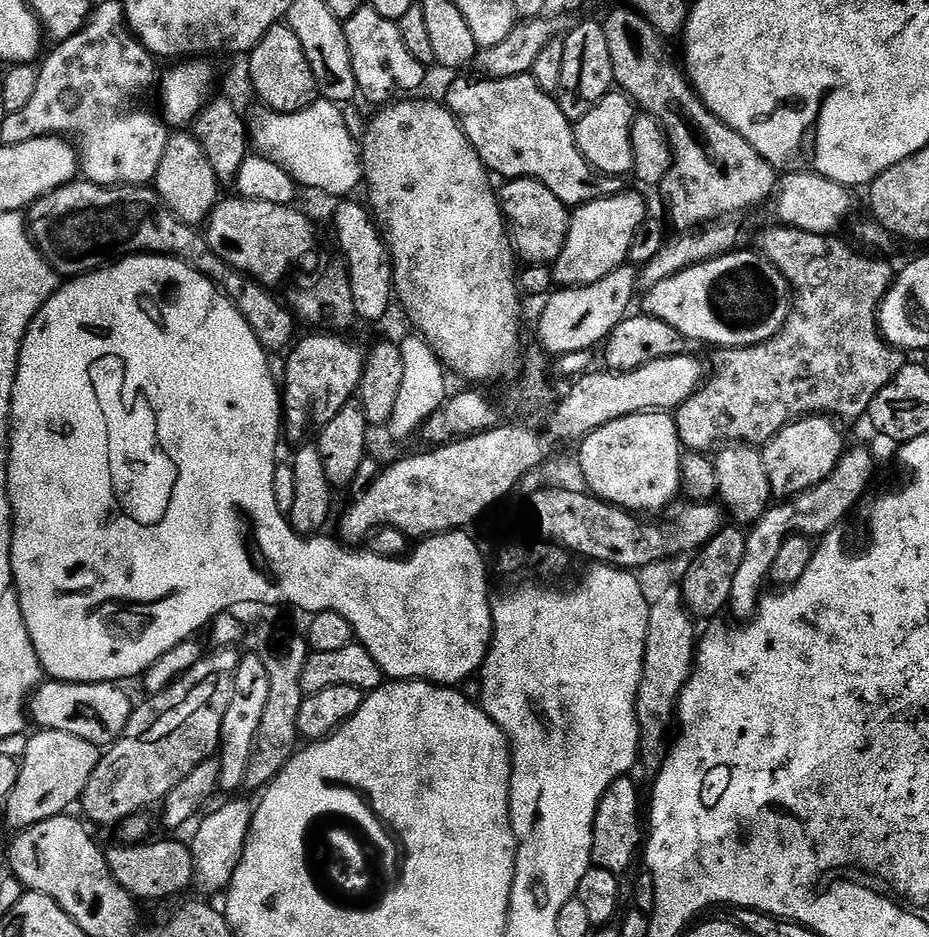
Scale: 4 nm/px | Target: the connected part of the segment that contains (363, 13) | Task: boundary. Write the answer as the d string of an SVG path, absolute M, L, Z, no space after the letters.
M362 7L343 21L344 33L350 46L350 58L354 66L356 87L361 97L365 96L375 106L387 106L409 94L416 94L424 84L426 66L406 50L406 42L402 42L400 25L390 18L382 18L378 10Z

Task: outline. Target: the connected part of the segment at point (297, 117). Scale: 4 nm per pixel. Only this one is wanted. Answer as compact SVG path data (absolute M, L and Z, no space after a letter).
M317 98L316 101L314 101L313 104L310 106L306 106L302 110L298 110L297 112L273 112L271 108L261 107L259 109L260 112L256 112L252 116L250 116L250 140L253 145L256 144L261 153L263 155L279 162L283 166L286 171L290 172L292 174L293 180L296 181L297 185L303 186L304 184L308 188L317 188L320 192L325 192L328 196L340 196L336 198L344 198L347 197L349 194L352 194L352 191L355 190L356 187L361 187L362 184L362 152L361 149L358 147L358 140L356 137L356 140L354 137L352 137L352 132L350 129L348 129L348 124L346 121L344 121L344 116L339 107L337 105L331 104L326 99L323 98Z

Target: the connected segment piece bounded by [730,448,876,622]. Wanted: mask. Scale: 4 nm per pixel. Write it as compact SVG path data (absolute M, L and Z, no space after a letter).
M856 448L853 452L852 449L845 451L830 478L818 482L816 488L773 503L764 511L760 521L747 529L746 554L742 554L738 574L734 574L734 590L730 590L730 612L740 619L737 621L744 622L756 615L756 609L760 607L762 599L760 587L769 583L774 557L777 556L778 550L782 550L782 542L786 542L786 538L791 536L827 537L863 498L875 472L876 460L870 449Z

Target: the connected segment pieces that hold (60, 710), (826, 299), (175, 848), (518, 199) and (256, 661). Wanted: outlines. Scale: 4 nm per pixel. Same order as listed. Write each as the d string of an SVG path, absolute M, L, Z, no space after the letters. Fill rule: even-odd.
M49 679L32 693L26 712L31 723L33 720L37 724L35 726L37 729L62 730L66 734L74 734L74 738L86 738L86 742L97 746L111 746L119 740L120 735L126 730L128 719L131 718L134 711L134 704L128 701L127 694L120 688L123 687L112 682L107 684L71 684L65 680Z
M775 227L768 228L761 234L758 248L762 255L788 279L788 287L792 293L788 320L782 326L782 330L778 330L778 334L774 334L774 338L770 338L766 342L755 344L749 348L721 348L711 353L713 356L712 364L710 360L710 368L711 371L713 368L716 373L713 376L711 373L710 378L705 379L704 383L700 385L699 390L690 398L686 398L686 402L682 402L682 406L675 409L674 412L676 429L680 435L680 443L689 452L707 453L709 450L715 449L725 442L743 442L753 446L764 446L767 445L769 440L776 437L788 424L791 424L793 420L799 420L801 416L823 414L833 417L840 422L845 422L844 420L863 421L867 417L870 402L874 402L874 398L878 398L878 390L882 390L882 386L889 384L898 374L898 370L902 370L906 363L905 353L899 348L892 347L880 335L880 326L878 323L880 304L883 302L884 295L888 292L889 286L892 285L894 268L891 268L884 260L871 260L870 257L863 256L860 252L855 252L850 245L836 240L840 238L837 238L835 235L819 236L818 234L803 232L797 228Z
M156 840L130 844L120 842L117 848L108 848L106 863L112 877L137 901L164 900L176 896L183 888L193 887L195 863L192 849L180 840ZM153 843L153 844L152 844Z
M510 180L501 185L498 188L500 211L510 229L510 243L515 255L519 259L521 256L528 264L551 265L566 242L569 205L561 202L549 188L542 186L542 182L537 180Z
M255 654L241 655L240 664L232 679L232 692L228 696L226 718L222 718L220 731L220 761L219 791L232 792L241 787L244 771L252 757L254 742L258 734L258 726L262 726L262 714L266 711L266 698L270 694L270 674L266 674L266 666L262 666L262 658Z

